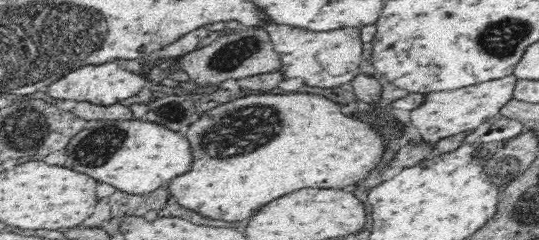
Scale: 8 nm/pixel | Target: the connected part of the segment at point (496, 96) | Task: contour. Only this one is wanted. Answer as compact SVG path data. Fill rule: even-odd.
M512 74L469 88L427 93L425 94L425 101L419 107L409 111L409 121L417 129L423 141L435 146L442 139L463 133L463 131L477 129L487 119L500 114L503 105L513 99L515 83L517 83L517 77Z

